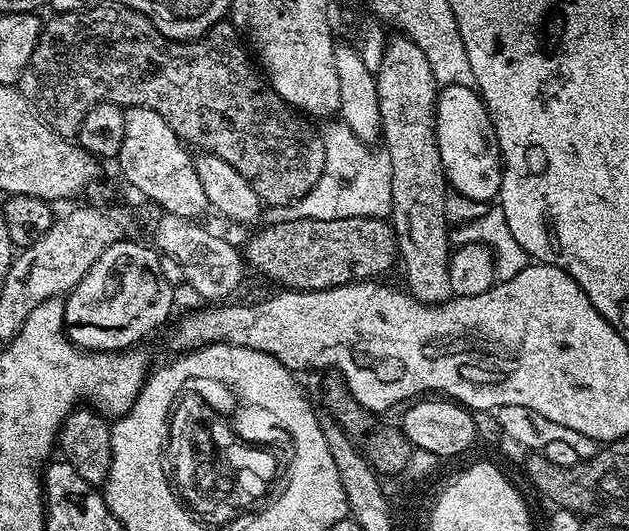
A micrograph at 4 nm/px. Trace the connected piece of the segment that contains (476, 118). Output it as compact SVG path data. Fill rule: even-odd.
M446 86L439 91L436 99L436 138L440 141L440 155L444 165L447 185L455 193L466 196L475 202L491 203L500 192L502 155L496 139L496 129L484 106L484 99L471 86Z

